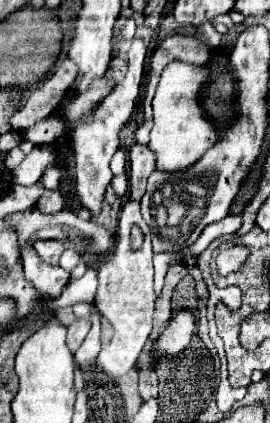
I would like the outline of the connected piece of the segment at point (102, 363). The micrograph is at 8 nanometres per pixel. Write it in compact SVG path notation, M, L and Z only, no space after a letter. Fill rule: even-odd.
M126 201L120 211L118 231L114 249L98 265L98 289L94 295L96 311L108 319L114 327L114 337L108 347L104 347L96 359L96 371L120 379L136 367L138 355L152 333L152 315L154 315L154 267L152 267L152 229L140 213L138 201ZM138 225L144 233L144 245L138 251L130 251L130 227Z

